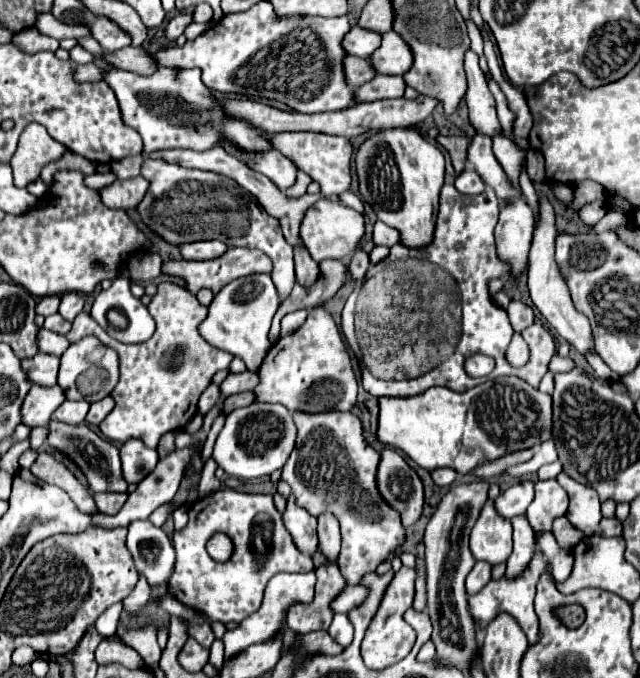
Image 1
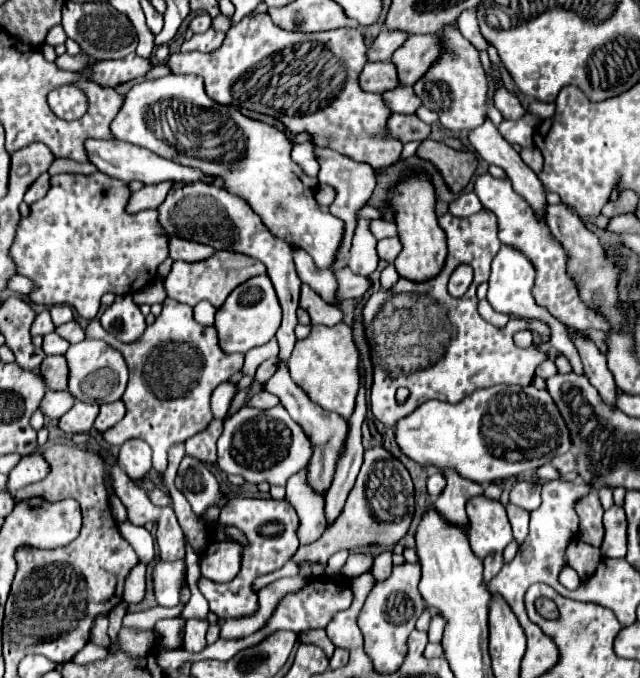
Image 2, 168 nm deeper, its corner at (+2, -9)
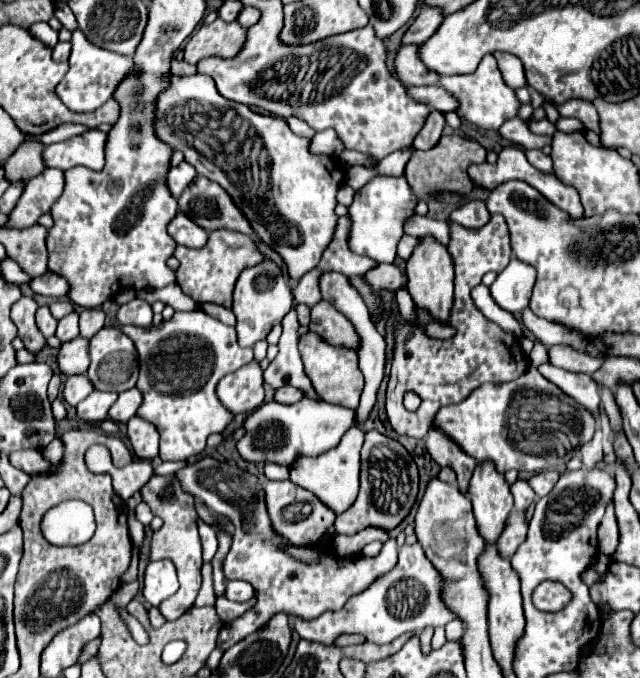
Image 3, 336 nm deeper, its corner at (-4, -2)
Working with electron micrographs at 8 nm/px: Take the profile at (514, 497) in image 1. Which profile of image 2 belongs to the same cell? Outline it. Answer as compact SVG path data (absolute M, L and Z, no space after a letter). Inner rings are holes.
M520 481L510 491L510 503L518 505L526 511L534 511L542 503L540 489L542 489L542 485L536 481Z

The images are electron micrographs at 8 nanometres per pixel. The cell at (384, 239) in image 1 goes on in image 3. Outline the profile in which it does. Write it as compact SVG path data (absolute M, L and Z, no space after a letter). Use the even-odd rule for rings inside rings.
M404 234L404 236L400 238L400 242L398 242L398 256L400 256L402 260L408 260L416 244L418 244L418 238L412 238L412 236Z

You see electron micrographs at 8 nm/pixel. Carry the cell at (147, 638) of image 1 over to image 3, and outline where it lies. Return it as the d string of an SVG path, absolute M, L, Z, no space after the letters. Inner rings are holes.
M152 476L142 488L142 502L146 502L152 510L154 516L160 516L164 520L162 528L154 532L152 536L152 548L150 548L150 560L160 560L160 558L170 558L176 564L178 570L178 580L180 580L180 590L178 594L170 596L164 600L158 610L166 620L176 620L184 612L188 612L194 606L196 594L200 590L202 578L200 578L200 566L202 566L202 548L200 548L200 536L196 530L196 520L198 514L194 510L194 498L186 494L180 484L174 480L174 476Z

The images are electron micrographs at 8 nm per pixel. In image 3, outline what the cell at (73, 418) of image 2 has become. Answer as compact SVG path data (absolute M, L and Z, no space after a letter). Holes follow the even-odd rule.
M94 390L76 406L76 414L86 422L102 422L108 416L108 408L116 402L116 398L116 394Z

